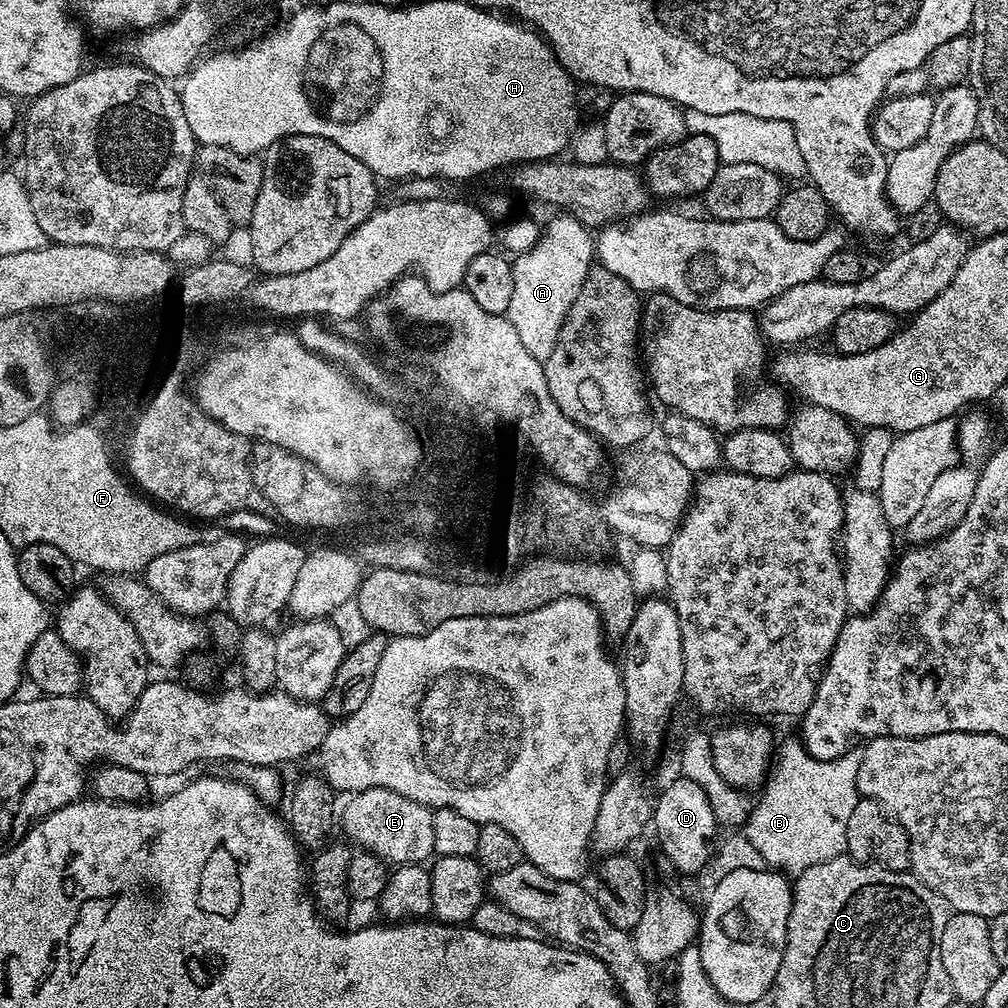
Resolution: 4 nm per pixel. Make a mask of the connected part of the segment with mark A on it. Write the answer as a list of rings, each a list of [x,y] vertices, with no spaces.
[[[556,214],[556,217],[544,228],[544,233],[535,237],[534,243],[529,248],[532,256],[527,256],[525,252],[519,253],[512,260],[512,273],[514,274],[514,294],[510,294],[510,306],[506,317],[518,332],[521,342],[526,350],[532,352],[536,357],[543,357],[551,353],[552,347],[556,345],[556,340],[560,336],[560,327],[564,324],[564,319],[568,317],[568,311],[576,297],[586,274],[586,267],[590,260],[590,232],[585,225],[581,224],[575,216],[567,214]]]

